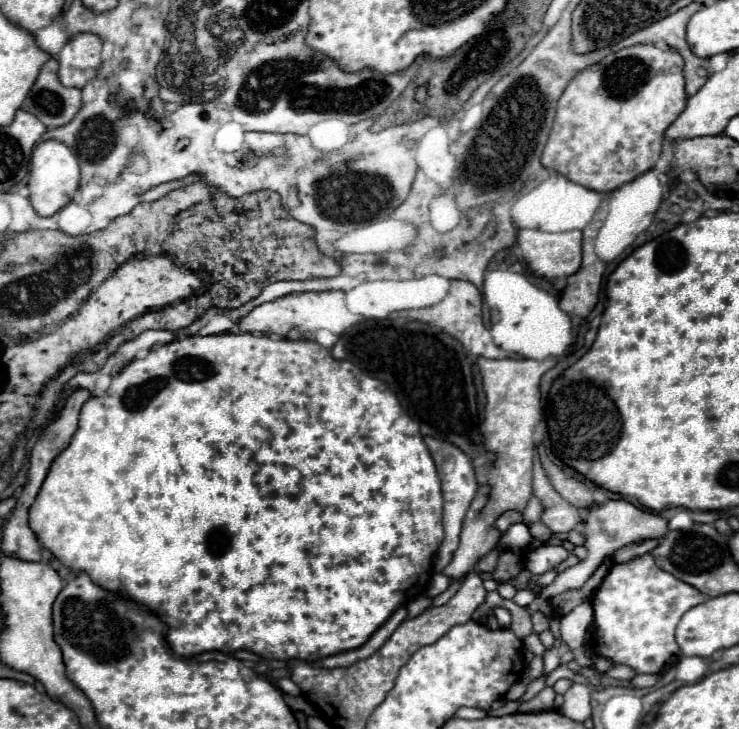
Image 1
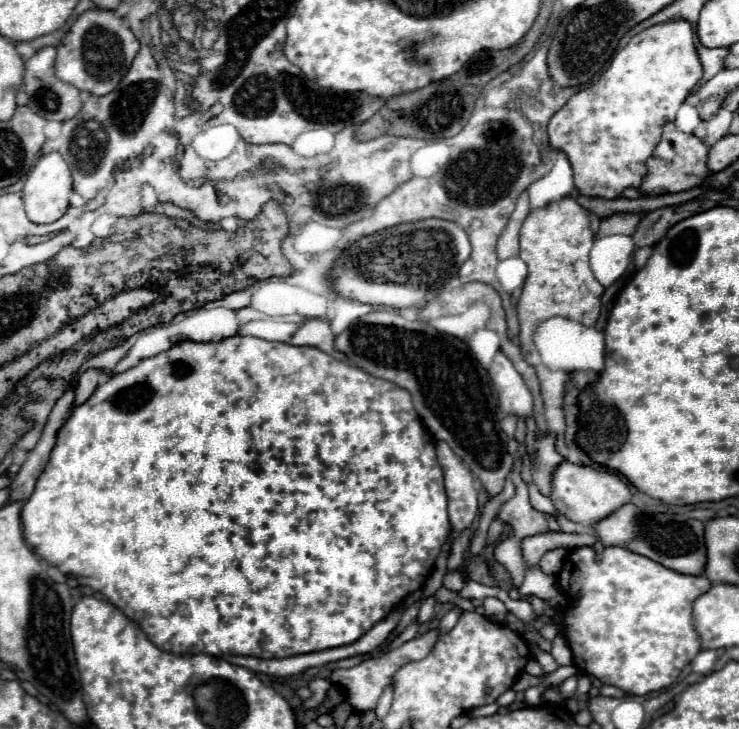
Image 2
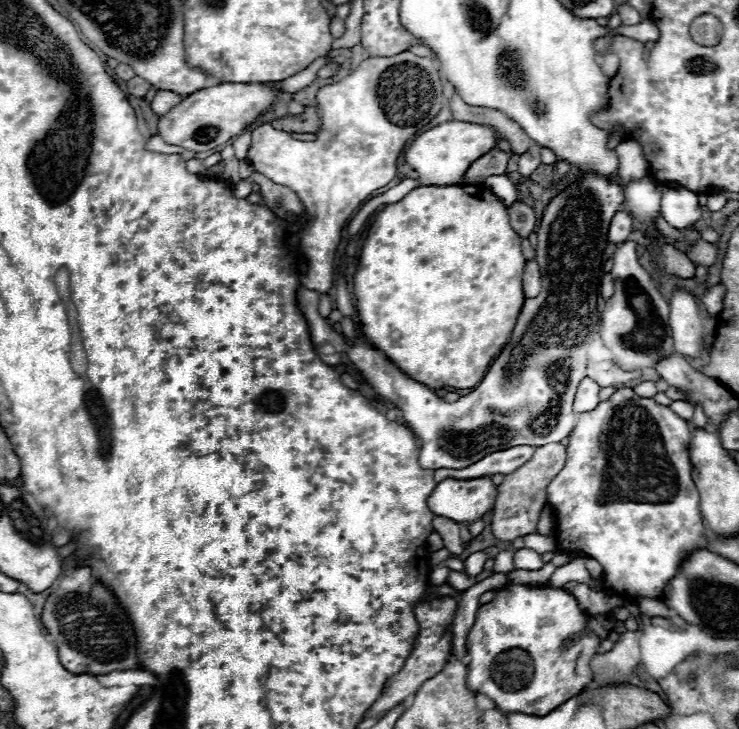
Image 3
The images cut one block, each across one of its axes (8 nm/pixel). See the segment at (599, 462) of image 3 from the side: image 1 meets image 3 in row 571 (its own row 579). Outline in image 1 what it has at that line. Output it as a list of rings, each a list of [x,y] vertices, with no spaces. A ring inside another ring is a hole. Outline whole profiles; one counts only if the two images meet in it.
[[[650,554],[636,556],[626,564],[614,564],[600,588],[592,594],[594,632],[598,636],[598,644],[594,644],[596,648],[592,650],[596,656],[612,660],[614,666],[626,664],[634,668],[636,674],[660,674],[668,660],[680,654],[674,638],[680,618],[706,600],[708,596],[702,596],[694,586],[660,570]],[[628,586],[632,590],[628,590]]]

